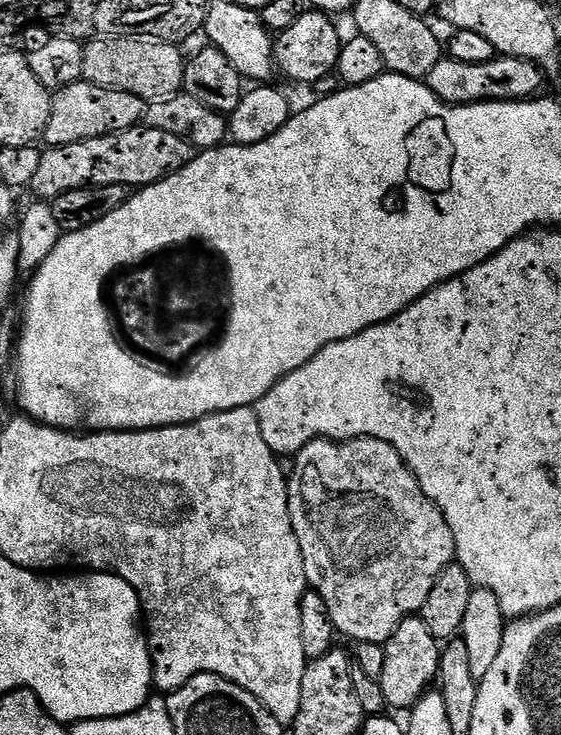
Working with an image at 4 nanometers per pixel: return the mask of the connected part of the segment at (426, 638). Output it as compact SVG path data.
M419 615L408 617L402 622L402 626L398 626L398 630L394 630L394 634L384 645L386 666L382 669L382 678L379 680L389 709L411 710L430 691L440 675L441 651L441 641L436 640L430 630L426 630L426 622Z

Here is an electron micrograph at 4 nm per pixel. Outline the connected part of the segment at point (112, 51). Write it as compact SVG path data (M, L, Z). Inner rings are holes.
M96 36L84 44L84 80L115 92L134 94L146 102L181 95L186 56L168 40L141 36Z

